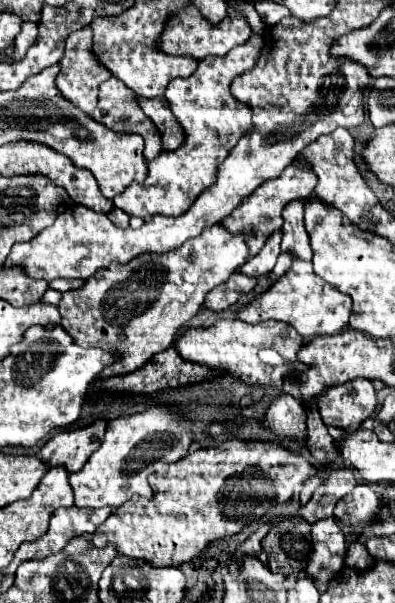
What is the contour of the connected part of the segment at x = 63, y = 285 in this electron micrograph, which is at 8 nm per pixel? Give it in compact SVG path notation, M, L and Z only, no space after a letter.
M78 278L78 280L54 280L54 282L50 282L48 286L54 288L54 290L58 290L58 292L68 292L68 290L72 290L72 288L84 286L84 282L86 282L86 280L82 280L82 278Z

